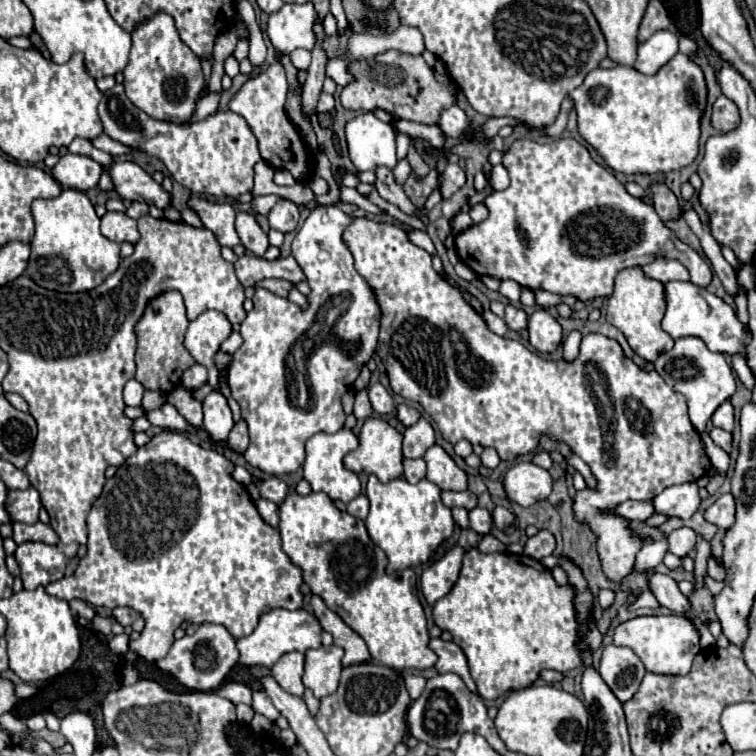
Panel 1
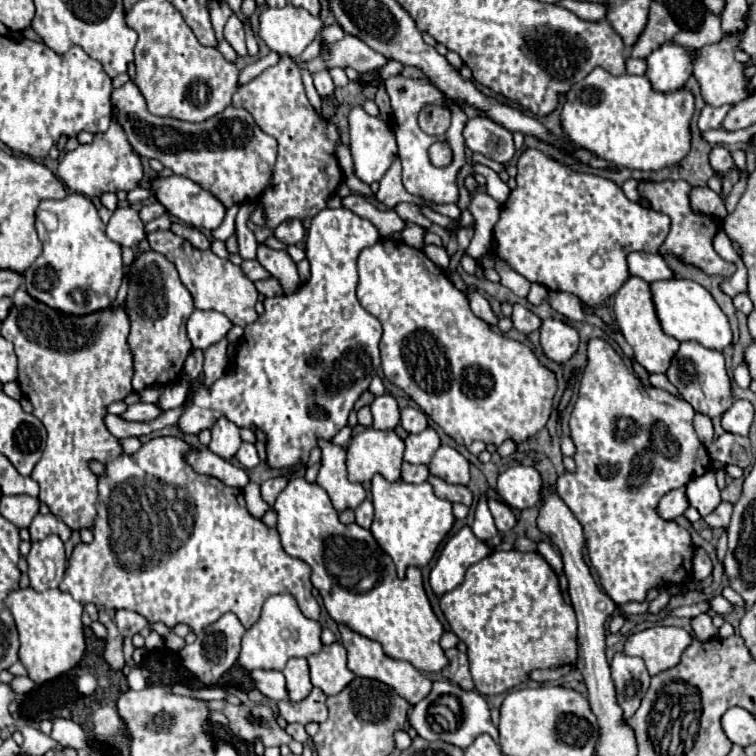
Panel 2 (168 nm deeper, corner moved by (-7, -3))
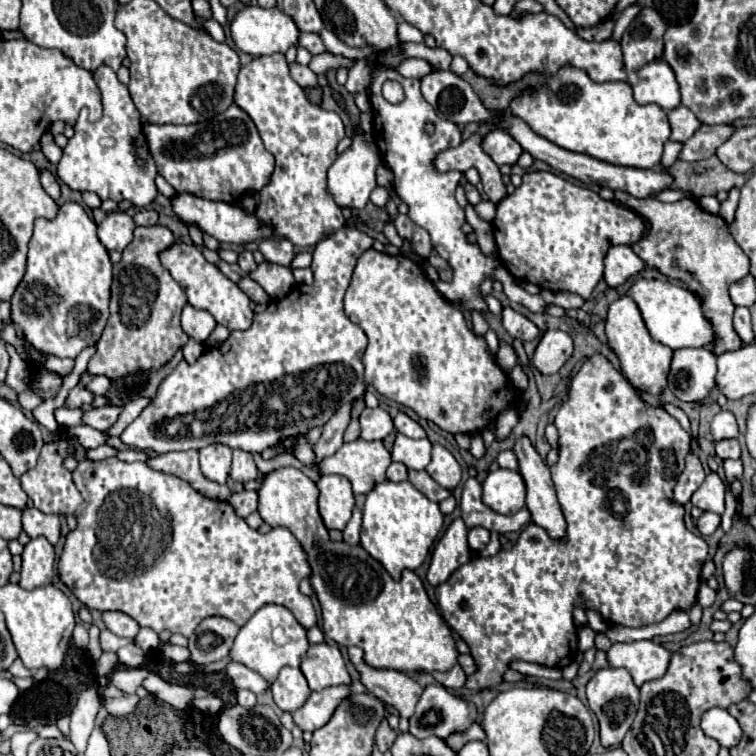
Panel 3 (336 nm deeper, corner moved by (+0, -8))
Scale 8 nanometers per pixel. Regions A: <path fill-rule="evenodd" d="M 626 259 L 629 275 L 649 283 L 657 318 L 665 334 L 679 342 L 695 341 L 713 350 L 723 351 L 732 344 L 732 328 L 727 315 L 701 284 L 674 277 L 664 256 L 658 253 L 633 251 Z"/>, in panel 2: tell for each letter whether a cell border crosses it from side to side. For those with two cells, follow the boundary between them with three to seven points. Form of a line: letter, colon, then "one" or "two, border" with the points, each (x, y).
A: two, border (674, 277), (657, 279), (650, 285)

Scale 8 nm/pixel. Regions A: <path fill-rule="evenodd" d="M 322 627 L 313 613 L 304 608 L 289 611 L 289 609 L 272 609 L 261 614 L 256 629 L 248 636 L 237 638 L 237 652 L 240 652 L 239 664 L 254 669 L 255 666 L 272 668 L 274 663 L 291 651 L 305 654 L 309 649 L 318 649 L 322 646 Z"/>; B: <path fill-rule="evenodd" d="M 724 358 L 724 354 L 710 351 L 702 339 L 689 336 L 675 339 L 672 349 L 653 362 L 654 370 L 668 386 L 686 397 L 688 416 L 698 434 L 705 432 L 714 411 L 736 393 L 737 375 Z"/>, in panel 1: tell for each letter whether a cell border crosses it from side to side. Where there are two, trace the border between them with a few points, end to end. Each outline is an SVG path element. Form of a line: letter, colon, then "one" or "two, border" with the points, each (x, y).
A: one
B: one

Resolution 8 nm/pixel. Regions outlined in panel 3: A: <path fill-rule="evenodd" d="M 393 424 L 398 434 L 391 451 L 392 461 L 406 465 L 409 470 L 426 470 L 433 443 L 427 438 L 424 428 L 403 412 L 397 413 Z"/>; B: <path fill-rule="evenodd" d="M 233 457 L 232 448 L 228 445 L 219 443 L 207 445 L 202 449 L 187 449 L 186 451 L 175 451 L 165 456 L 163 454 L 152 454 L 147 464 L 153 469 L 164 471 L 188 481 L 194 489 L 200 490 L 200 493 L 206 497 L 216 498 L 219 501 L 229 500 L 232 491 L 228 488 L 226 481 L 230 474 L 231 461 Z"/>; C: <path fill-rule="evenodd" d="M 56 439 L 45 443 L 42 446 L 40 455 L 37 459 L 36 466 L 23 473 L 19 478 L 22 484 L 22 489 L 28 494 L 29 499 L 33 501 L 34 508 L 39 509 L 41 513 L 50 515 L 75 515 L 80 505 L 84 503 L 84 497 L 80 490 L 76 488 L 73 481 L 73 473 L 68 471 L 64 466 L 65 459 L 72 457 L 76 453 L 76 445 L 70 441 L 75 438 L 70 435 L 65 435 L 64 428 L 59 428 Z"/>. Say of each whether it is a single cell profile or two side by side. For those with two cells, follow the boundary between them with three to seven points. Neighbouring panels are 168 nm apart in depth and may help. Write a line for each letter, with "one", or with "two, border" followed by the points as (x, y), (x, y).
A: two, border (398, 434), (405, 434), (412, 438), (426, 437)
B: two, border (199, 450), (198, 466), (200, 471), (209, 478), (225, 484)
C: one

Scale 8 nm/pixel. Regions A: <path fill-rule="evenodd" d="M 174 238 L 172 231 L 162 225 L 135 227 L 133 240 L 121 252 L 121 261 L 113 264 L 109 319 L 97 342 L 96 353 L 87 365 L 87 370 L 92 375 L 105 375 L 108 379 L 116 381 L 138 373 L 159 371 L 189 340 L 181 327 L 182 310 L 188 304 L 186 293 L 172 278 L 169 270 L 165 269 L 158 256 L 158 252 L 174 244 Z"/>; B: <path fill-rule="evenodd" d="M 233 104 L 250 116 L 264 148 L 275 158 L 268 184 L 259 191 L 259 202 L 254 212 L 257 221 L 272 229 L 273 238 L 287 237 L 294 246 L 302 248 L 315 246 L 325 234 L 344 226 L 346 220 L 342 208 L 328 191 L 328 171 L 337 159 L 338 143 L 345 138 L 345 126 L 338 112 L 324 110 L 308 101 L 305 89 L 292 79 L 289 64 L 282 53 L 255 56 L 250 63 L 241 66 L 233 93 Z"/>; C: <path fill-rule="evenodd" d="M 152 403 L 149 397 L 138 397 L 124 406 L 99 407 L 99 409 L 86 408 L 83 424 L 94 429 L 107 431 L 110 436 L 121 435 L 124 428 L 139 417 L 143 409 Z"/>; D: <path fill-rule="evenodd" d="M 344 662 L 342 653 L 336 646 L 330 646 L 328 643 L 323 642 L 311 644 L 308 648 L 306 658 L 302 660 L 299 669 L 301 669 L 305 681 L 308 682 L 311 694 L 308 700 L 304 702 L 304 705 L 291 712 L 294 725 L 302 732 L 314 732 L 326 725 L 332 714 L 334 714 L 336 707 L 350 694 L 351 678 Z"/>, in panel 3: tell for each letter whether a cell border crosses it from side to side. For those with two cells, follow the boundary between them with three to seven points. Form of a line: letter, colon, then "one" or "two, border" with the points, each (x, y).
A: one
B: one
C: two, border (123, 406), (118, 419), (106, 430)
D: two, border (348, 686), (340, 684), (311, 692)

